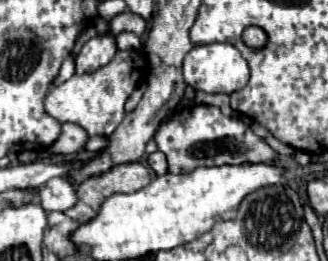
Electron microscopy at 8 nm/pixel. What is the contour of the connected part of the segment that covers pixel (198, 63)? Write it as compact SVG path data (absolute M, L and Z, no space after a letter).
M198 44L184 58L184 80L188 86L202 92L226 92L232 94L248 84L250 72L246 60L232 44Z

